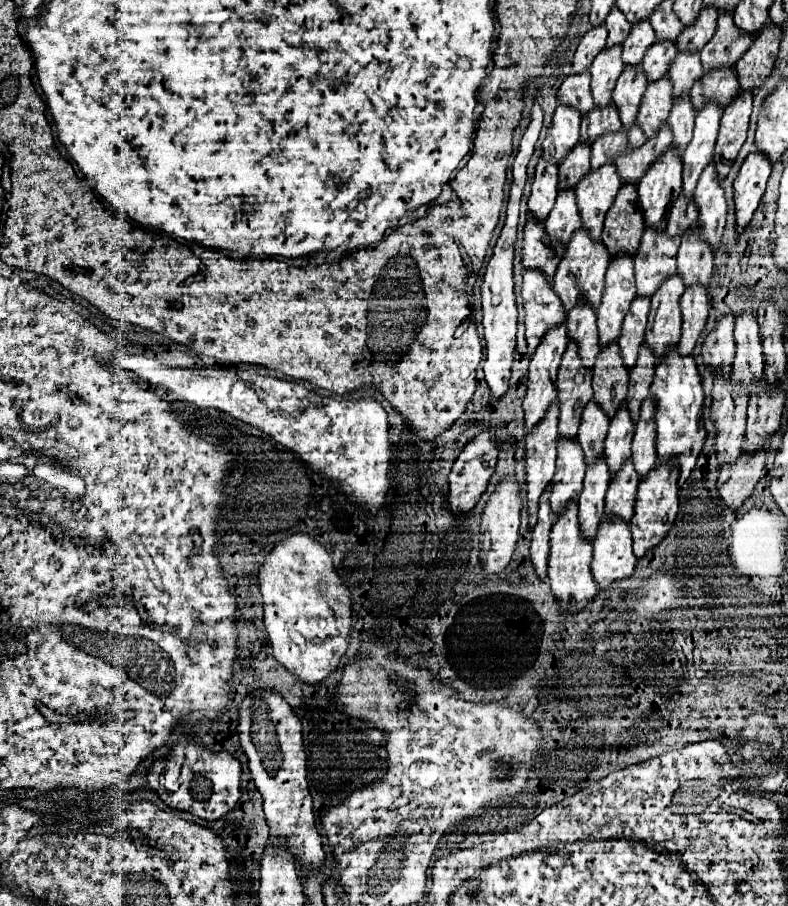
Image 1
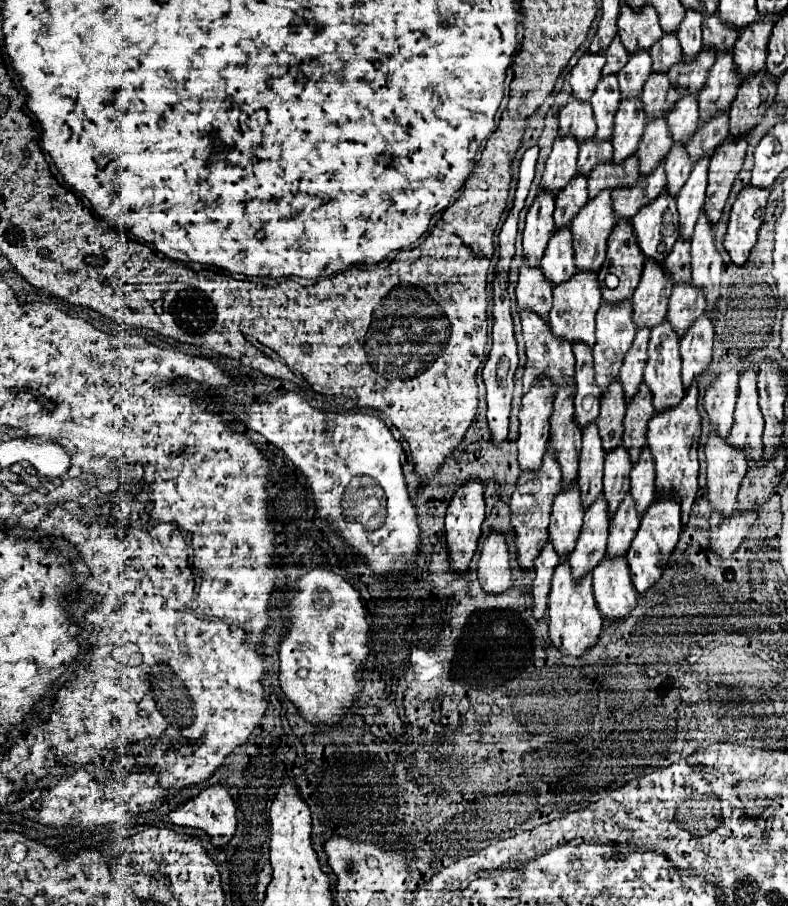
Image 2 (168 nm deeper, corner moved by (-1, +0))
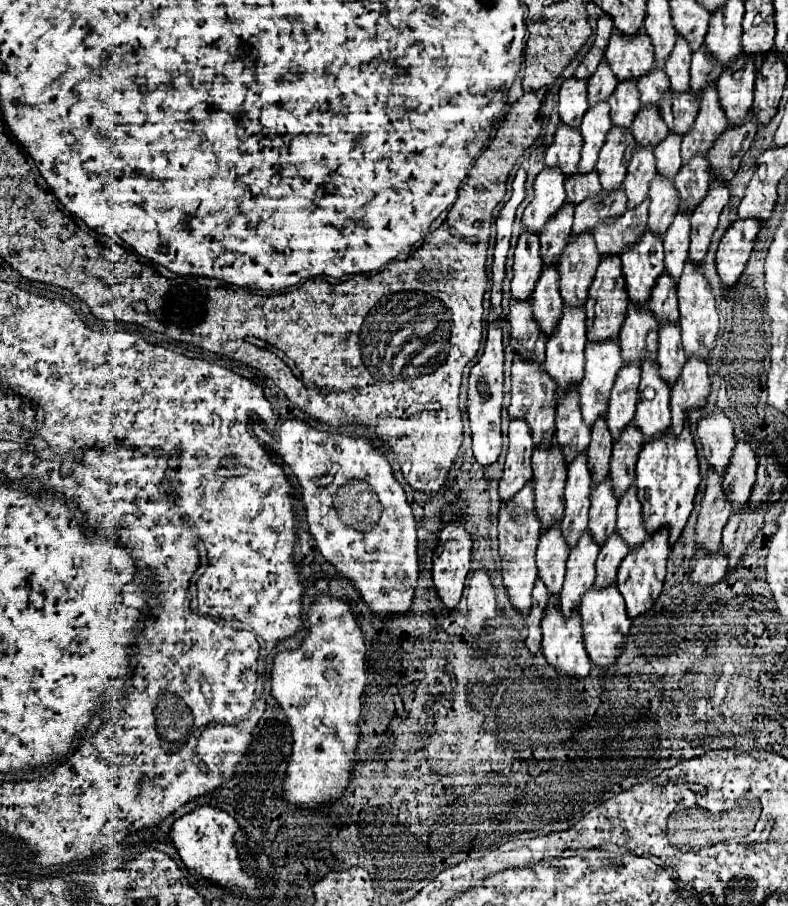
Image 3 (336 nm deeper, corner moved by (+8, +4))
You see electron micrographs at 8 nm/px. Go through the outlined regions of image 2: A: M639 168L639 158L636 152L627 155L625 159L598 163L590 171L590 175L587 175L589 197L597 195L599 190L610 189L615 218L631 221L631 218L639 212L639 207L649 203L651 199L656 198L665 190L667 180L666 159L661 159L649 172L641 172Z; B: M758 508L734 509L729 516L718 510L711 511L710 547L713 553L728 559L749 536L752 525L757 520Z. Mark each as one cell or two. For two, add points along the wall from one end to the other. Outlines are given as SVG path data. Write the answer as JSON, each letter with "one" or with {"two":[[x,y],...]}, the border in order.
{"A":{"two":[[642,172],[632,183],[616,186],[611,191]]},"B":"one"}

